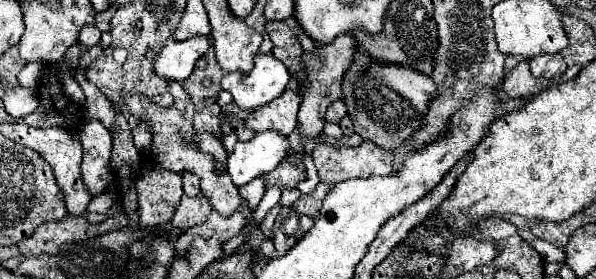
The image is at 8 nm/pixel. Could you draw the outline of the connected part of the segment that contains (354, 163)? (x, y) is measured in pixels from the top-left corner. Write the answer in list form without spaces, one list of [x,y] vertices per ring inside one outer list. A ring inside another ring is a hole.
[[[364,141],[358,147],[328,147],[328,145],[316,145],[314,147],[312,158],[318,171],[320,183],[316,185],[316,189],[310,195],[302,195],[292,209],[296,209],[298,213],[304,213],[308,217],[316,217],[318,209],[322,205],[322,199],[328,195],[330,187],[334,187],[338,181],[346,181],[352,177],[372,177],[372,175],[390,175],[394,171],[392,167],[392,153],[384,151],[382,147],[378,147],[372,141]]]

